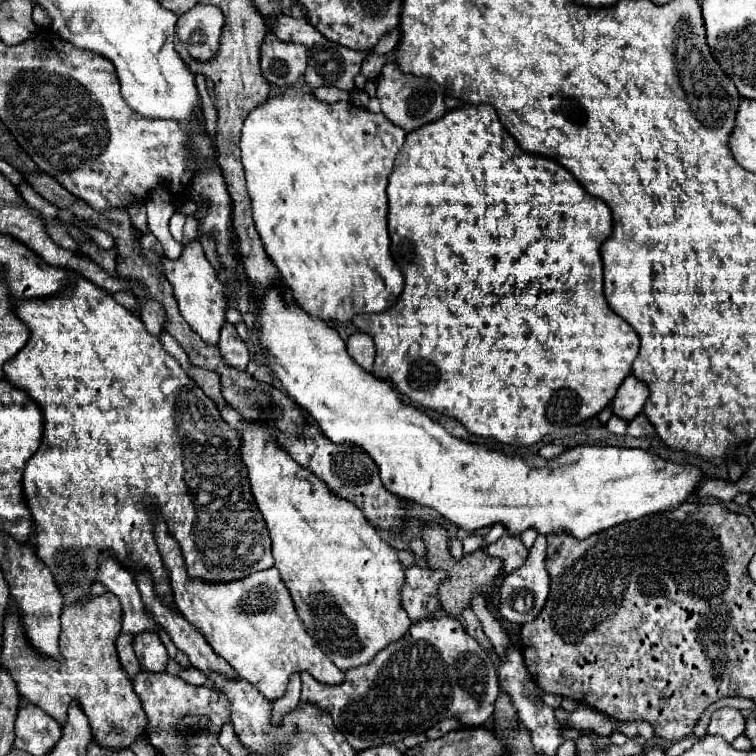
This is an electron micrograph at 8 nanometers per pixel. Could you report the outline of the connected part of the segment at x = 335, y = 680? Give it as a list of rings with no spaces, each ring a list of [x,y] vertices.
[[[156,520],[156,540],[166,570],[170,572],[174,602],[180,614],[204,636],[210,648],[222,656],[242,680],[256,686],[264,698],[282,698],[292,674],[308,672],[322,684],[342,684],[346,680],[346,672],[342,672],[306,632],[276,568],[250,574],[232,584],[206,584],[188,578],[178,542],[168,534],[164,520]]]

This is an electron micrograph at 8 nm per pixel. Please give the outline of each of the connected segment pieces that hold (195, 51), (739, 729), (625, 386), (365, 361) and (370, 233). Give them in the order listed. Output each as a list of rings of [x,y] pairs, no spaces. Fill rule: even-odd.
[[[196,4],[190,12],[182,14],[176,24],[176,34],[186,44],[190,56],[198,62],[208,62],[216,56],[222,28],[226,20],[220,8]]]
[[[720,708],[720,710],[716,710],[712,714],[706,734],[718,734],[726,742],[732,742],[734,738],[744,734],[744,724],[746,724],[746,720],[744,720],[740,710],[736,710],[736,708]]]
[[[628,376],[620,384],[620,388],[612,400],[612,412],[614,412],[614,416],[630,422],[632,418],[636,418],[642,412],[646,398],[648,398],[646,384],[642,384],[634,376]]]
[[[356,332],[348,338],[348,354],[366,370],[372,374],[372,366],[374,366],[374,342],[370,340],[370,336],[364,336],[362,332]]]
[[[292,88],[280,96],[266,100],[266,104],[262,104],[262,108],[258,108],[256,112],[250,112],[250,116],[244,120],[240,148],[242,148],[242,164],[246,170],[246,186],[248,186],[248,196],[252,200],[252,216],[254,216],[258,236],[264,242],[266,254],[270,256],[270,260],[278,268],[282,280],[286,282],[290,296],[310,316],[326,320],[326,322],[336,320],[340,324],[346,324],[356,314],[362,314],[362,312],[384,312],[402,294],[404,276],[402,276],[400,268],[396,266],[396,262],[390,254],[386,184],[388,184],[388,176],[392,172],[394,158],[396,158],[398,150],[402,148],[404,138],[406,138],[406,132],[402,132],[402,128],[398,128],[396,124],[390,124],[390,120],[386,120],[386,116],[382,116],[382,114],[374,114],[374,112],[356,108],[350,102],[322,104],[322,102],[314,100],[312,94],[304,94],[304,92],[292,90]]]

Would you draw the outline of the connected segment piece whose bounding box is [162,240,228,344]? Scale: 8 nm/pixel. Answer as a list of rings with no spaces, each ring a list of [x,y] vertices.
[[[192,242],[184,248],[182,256],[178,260],[166,260],[162,258],[164,274],[168,282],[174,288],[174,298],[178,302],[178,310],[186,324],[206,342],[206,344],[218,344],[220,330],[226,324],[226,296],[224,296],[224,284],[218,280],[212,264],[206,260],[204,250],[200,242]]]

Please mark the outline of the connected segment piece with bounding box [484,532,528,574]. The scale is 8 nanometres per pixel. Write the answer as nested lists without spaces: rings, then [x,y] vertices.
[[[506,532],[494,544],[484,548],[484,552],[488,552],[488,556],[496,556],[504,562],[504,574],[512,574],[514,570],[518,570],[528,556],[528,550],[520,542],[520,538],[514,538]]]

